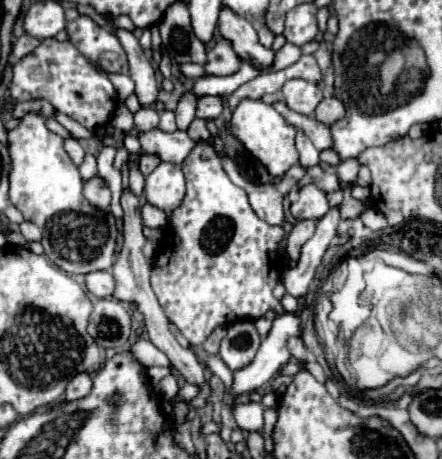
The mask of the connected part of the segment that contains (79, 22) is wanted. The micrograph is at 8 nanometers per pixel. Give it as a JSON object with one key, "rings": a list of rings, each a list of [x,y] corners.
{"rings":[[[80,15],[76,21],[68,23],[66,29],[70,33],[70,41],[78,45],[80,53],[88,57],[94,65],[98,65],[102,71],[108,73],[128,71],[126,53],[112,31],[100,27],[86,15]]]}

